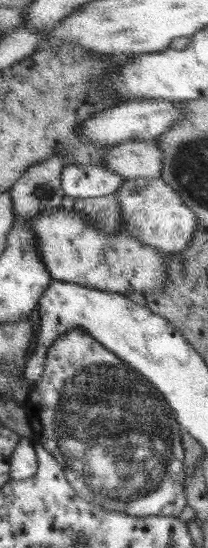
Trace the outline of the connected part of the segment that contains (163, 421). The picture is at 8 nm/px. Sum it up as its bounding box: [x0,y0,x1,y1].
[22,327,188,517]

